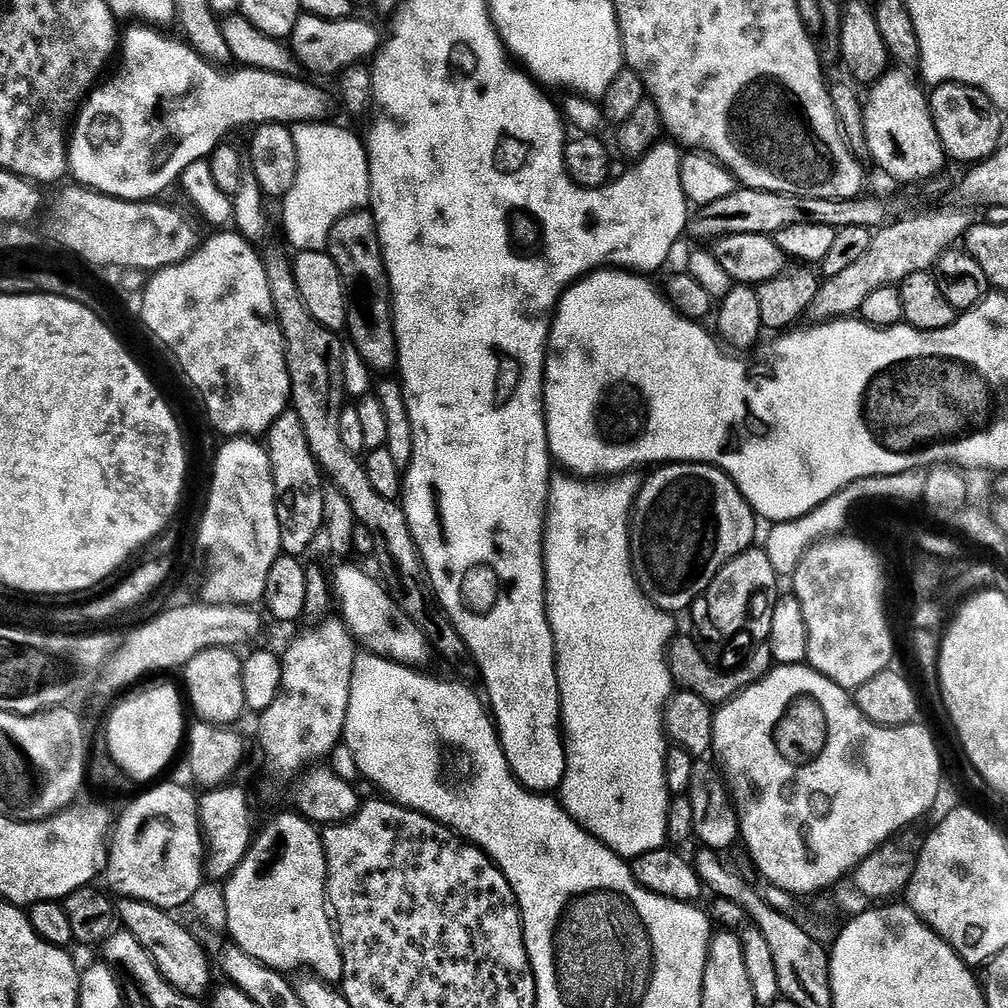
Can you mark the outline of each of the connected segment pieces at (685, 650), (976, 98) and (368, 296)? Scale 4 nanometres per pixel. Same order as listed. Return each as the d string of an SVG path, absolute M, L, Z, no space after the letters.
M677 635L673 639L666 653L668 668L672 671L672 679L677 689L690 694L698 694L698 698L702 698L707 704L713 706L727 704L729 700L739 696L751 684L757 684L759 680L764 679L774 667L772 648L767 642L760 642L755 645L756 649L753 650L752 657L737 672L719 672L716 669L719 667L708 659L702 651L701 645L691 635L688 636Z
M942 84L931 89L930 107L932 121L949 161L975 166L981 160L990 159L1001 147L1000 135L1004 132L1005 117L984 92L971 88L969 84Z
M368 210L351 212L349 216L342 217L328 235L326 251L344 278L344 293L348 299L346 332L352 335L350 344L373 373L391 373L388 371L397 367L400 355L392 315L392 286L388 282L384 252L380 248L376 217Z

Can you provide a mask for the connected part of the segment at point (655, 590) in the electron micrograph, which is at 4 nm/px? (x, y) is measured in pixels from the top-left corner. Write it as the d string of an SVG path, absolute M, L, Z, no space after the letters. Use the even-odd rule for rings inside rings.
M672 462L663 465L648 480L641 483L630 518L630 547L634 570L640 587L664 612L677 614L691 609L694 601L703 597L710 582L731 560L753 547L758 517L748 505L748 499L720 468L710 464Z

